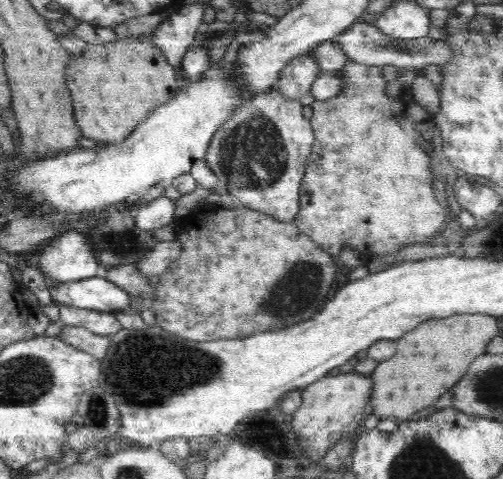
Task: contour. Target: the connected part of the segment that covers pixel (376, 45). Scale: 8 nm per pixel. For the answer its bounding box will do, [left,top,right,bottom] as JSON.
[331,22,453,71]

